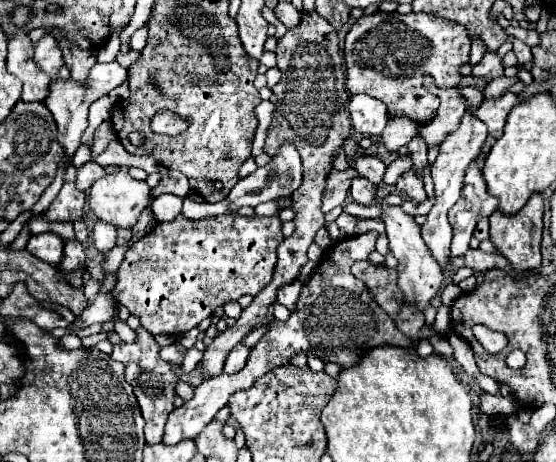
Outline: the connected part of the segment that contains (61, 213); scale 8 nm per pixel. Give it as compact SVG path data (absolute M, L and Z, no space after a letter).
M68 163L66 175L64 175L64 187L56 195L56 199L52 201L48 211L42 215L44 219L50 219L50 221L78 221L78 219L82 219L86 195L74 187L74 179L76 179L76 169L72 167L72 163Z

